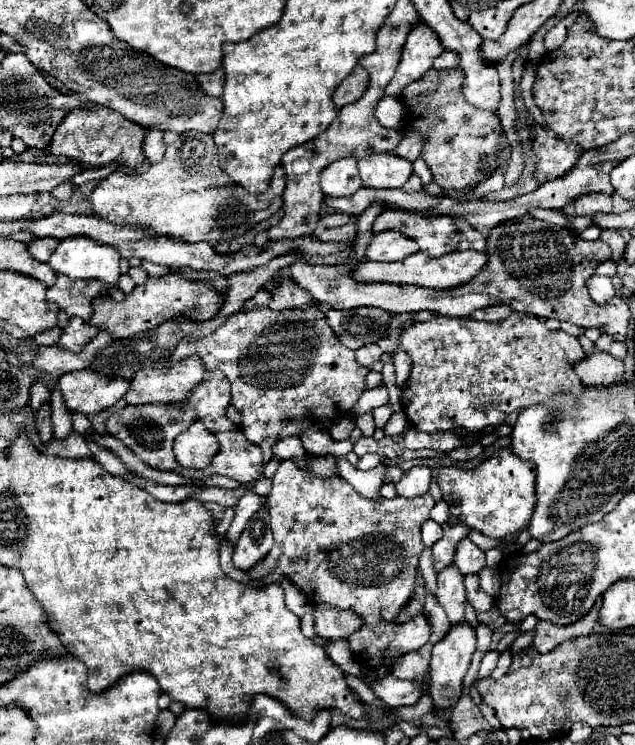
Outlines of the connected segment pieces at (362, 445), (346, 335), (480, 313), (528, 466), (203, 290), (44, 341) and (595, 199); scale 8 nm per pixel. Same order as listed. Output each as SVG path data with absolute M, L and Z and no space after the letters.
M365 436L359 438L357 444L355 444L355 448L353 448L353 452L357 456L363 456L367 452L377 452L377 440L375 438L365 438Z
M355 308L351 312L329 310L327 322L347 348L357 350L363 344L383 338L391 316L391 312L383 312L379 308Z
M491 306L491 308L483 308L483 310L475 310L471 314L471 318L473 320L489 320L489 318L501 320L501 318L507 318L509 314L511 314L511 308L507 308L507 306Z
M509 448L499 450L475 470L439 468L437 482L449 504L449 522L463 522L495 540L525 530L535 512L535 464L519 460Z
M171 274L163 278L149 278L145 284L137 286L129 296L125 296L123 302L115 302L111 296L107 296L107 300L103 300L103 296L97 296L93 300L93 316L89 324L99 330L107 330L113 338L131 338L139 332L155 330L163 322L211 320L219 312L221 304L223 296L219 296L219 292L215 292L209 284L189 282L183 280L183 276Z
M55 326L55 328L47 330L47 332L41 332L41 334L35 336L33 340L35 340L37 346L53 346L53 344L57 344L57 340L59 340L59 332L61 332L61 328Z
M587 196L587 200L575 200L571 208L563 210L567 216L595 216L611 212L611 196Z

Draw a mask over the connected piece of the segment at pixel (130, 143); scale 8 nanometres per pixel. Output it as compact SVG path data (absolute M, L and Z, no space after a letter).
M95 106L91 110L71 110L63 124L53 134L49 152L55 156L67 156L69 160L83 164L83 168L99 168L107 166L111 162L117 162L127 168L139 168L145 162L143 156L143 136L145 128L139 128L139 124L131 124L125 116L119 116L119 112L111 112L109 108Z

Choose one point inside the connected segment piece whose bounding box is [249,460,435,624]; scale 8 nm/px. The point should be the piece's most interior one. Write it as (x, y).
(341, 549)

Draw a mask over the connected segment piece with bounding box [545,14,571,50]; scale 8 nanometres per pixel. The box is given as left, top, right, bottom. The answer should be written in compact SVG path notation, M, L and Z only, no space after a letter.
M567 14L567 18L563 18L555 28L551 28L547 34L545 34L545 46L547 50L553 50L553 48L559 48L559 44L565 40L567 36L567 30L571 26L571 14Z

